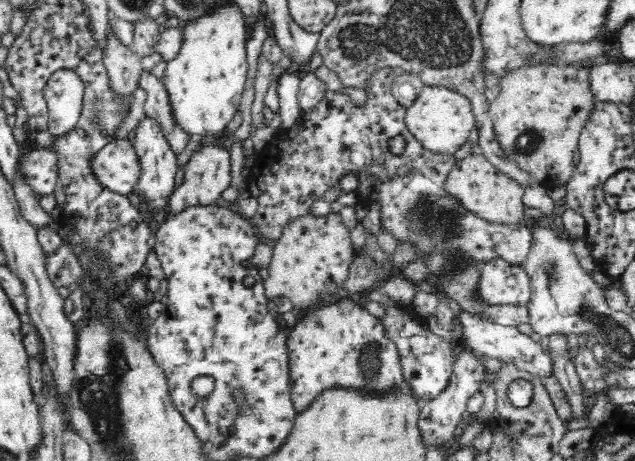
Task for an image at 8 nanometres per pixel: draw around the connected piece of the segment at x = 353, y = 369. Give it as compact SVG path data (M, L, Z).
M355 296L340 298L320 308L302 310L300 320L288 334L290 392L296 412L328 387L387 389L404 381L400 351L387 335L380 318L370 314Z

